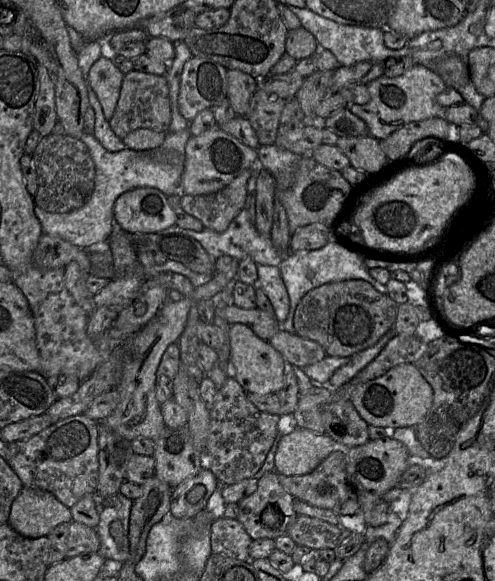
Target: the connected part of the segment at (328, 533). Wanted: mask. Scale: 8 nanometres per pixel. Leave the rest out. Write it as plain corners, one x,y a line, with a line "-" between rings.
298,515
288,535
297,545
318,550
337,548
351,533
352,530
343,528
340,525
332,525
307,515

